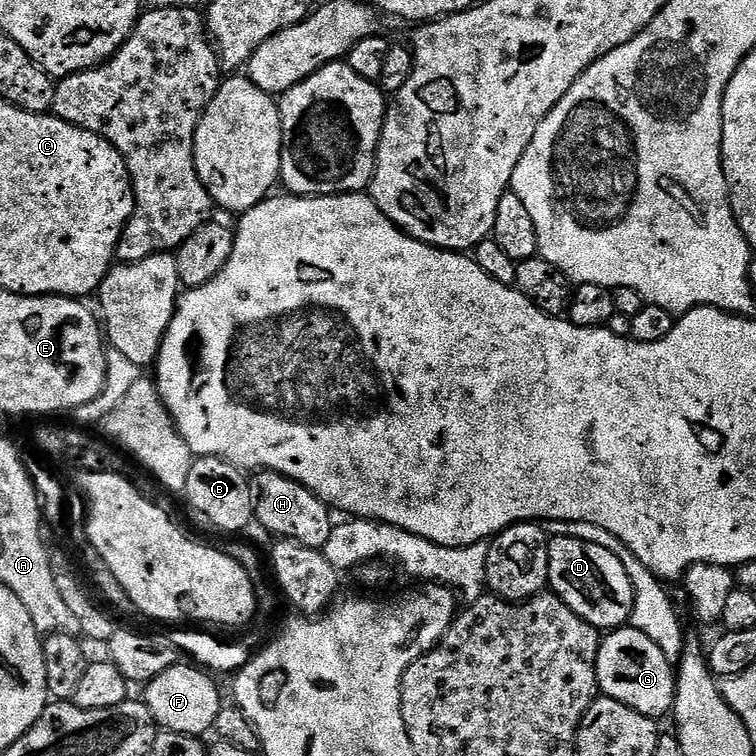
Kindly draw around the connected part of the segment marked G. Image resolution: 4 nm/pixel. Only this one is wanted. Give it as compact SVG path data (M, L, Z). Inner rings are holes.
M625 626L612 631L600 641L598 658L596 659L596 683L599 691L605 696L614 698L614 702L622 702L622 706L630 706L630 710L638 710L638 714L649 716L659 721L676 707L676 674L673 661L662 654L655 642L650 642L642 630Z

